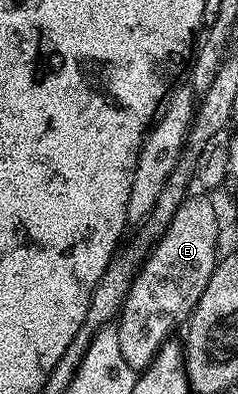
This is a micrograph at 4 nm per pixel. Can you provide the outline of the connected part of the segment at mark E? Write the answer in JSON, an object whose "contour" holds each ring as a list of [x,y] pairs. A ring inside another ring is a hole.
{"contour":[[[187,196],[180,203],[176,215],[172,215],[172,223],[164,231],[164,235],[150,250],[150,254],[142,263],[137,275],[134,276],[132,287],[122,305],[122,312],[116,318],[116,328],[120,339],[122,357],[136,371],[141,371],[154,361],[158,348],[171,336],[170,333],[178,324],[185,322],[193,313],[200,295],[204,295],[204,287],[208,279],[212,279],[212,271],[220,260],[218,253],[218,213],[214,205],[206,197]]]}

